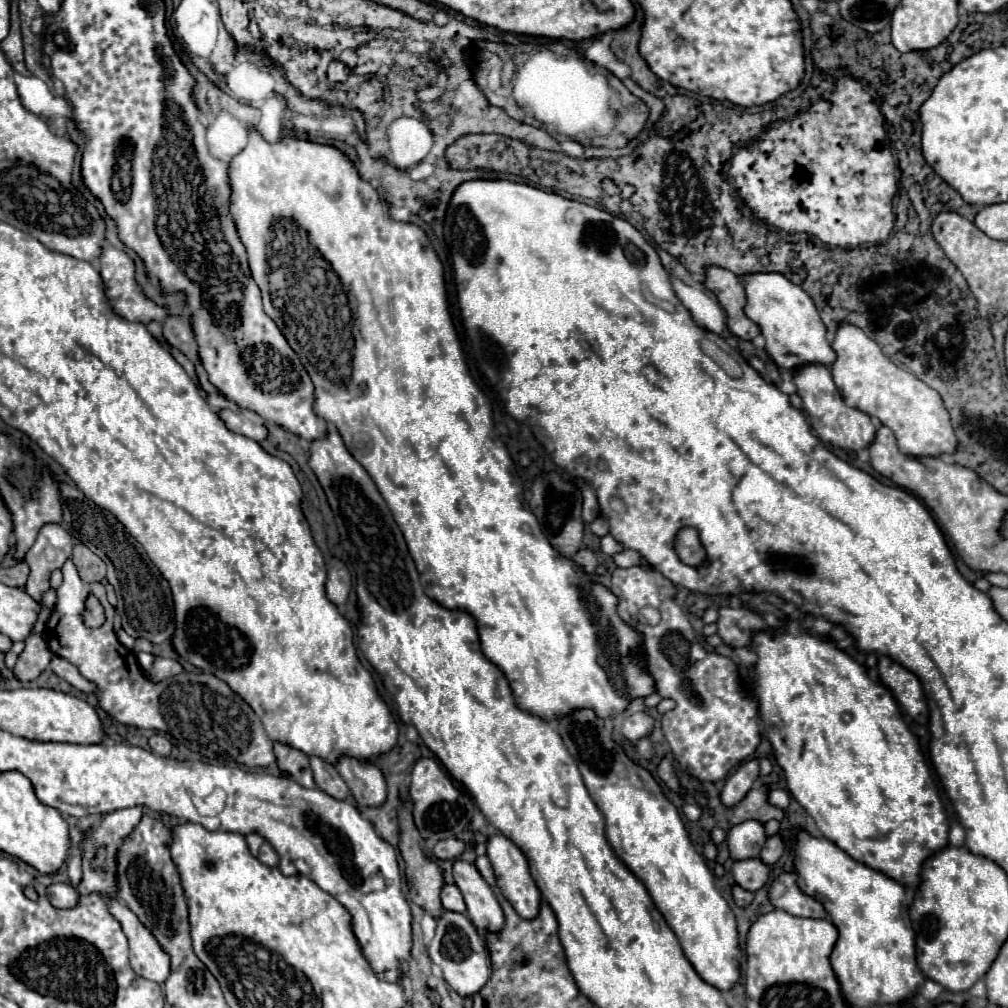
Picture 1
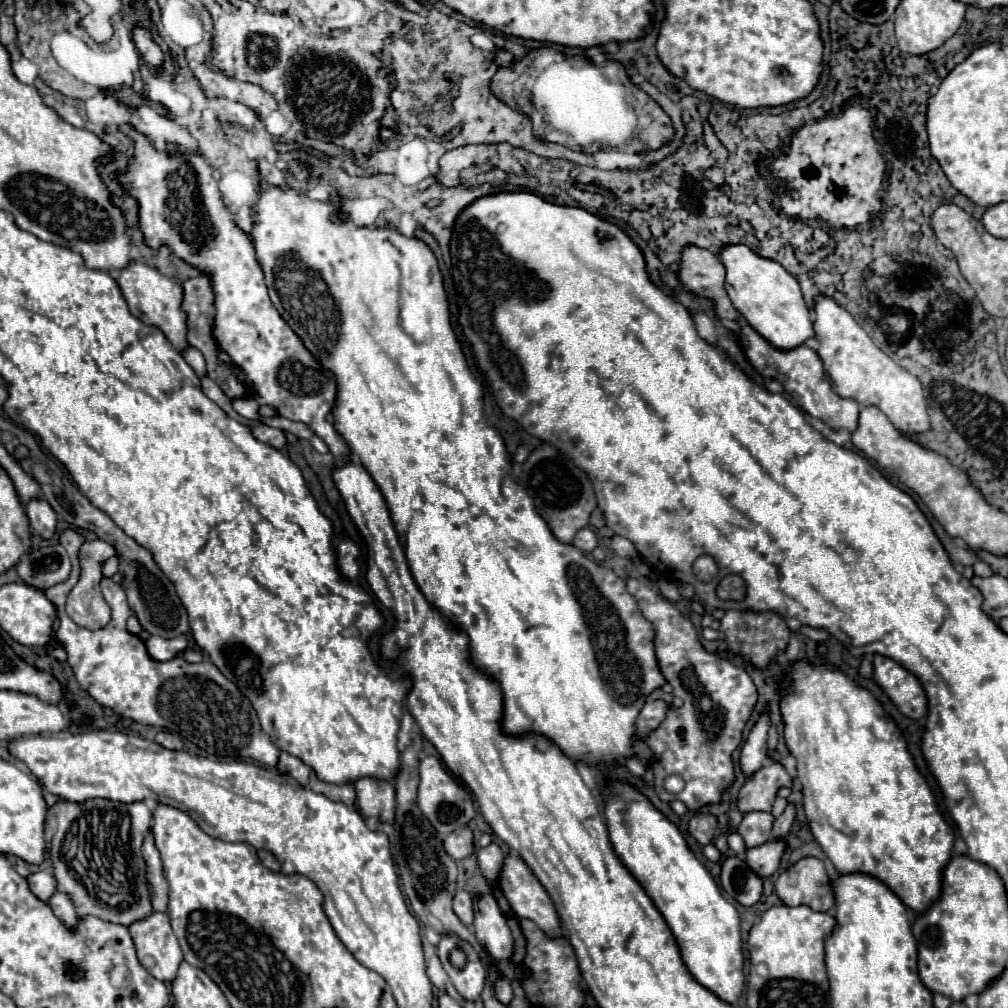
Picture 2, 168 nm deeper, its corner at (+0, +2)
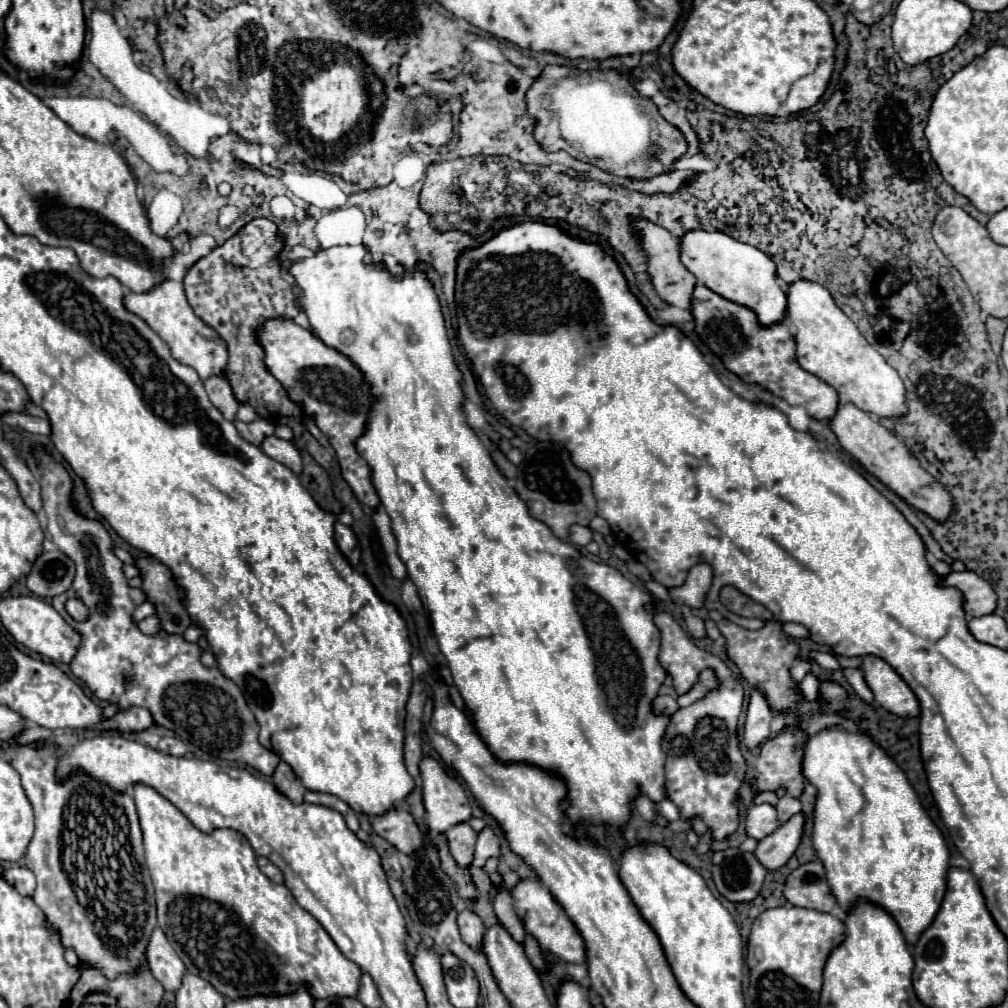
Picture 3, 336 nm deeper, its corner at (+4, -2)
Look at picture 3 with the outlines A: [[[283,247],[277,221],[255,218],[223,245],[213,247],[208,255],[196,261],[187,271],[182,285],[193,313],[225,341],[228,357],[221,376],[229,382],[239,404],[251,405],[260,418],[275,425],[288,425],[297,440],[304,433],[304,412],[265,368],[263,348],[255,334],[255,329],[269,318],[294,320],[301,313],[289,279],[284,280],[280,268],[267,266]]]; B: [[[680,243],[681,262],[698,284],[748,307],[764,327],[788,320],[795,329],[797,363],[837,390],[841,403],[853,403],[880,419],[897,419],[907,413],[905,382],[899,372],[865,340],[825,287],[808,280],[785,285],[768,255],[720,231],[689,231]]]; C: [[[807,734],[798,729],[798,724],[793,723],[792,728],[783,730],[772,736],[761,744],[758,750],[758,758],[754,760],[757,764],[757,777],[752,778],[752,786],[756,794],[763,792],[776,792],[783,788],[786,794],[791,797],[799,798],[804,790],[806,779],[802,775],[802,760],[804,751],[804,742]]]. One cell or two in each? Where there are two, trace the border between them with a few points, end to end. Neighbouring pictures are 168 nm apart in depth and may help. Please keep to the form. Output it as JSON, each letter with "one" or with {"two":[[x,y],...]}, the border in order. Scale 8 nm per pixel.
{"A":"one","B":{"two":[[787,285],[787,302],[786,319]]},"C":"one"}

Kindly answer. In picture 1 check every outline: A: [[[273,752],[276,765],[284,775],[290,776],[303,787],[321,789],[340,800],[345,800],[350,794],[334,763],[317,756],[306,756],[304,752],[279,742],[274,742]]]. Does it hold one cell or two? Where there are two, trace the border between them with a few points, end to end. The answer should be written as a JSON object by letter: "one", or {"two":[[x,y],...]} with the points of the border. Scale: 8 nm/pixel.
{"A":{"two":[[308,756],[308,767],[316,787]]}}

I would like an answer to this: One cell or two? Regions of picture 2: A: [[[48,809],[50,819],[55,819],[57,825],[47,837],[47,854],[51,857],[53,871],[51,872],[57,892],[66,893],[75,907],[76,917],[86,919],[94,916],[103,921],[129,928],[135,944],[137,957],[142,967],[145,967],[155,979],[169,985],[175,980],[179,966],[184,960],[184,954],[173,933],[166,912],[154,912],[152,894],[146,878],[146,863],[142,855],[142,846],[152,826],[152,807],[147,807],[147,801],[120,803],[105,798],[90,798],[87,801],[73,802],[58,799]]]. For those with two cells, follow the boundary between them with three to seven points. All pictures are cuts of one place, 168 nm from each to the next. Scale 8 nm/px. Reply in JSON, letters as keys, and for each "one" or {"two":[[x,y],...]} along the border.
{"A":{"two":[[154,912],[140,920],[127,927]]}}

